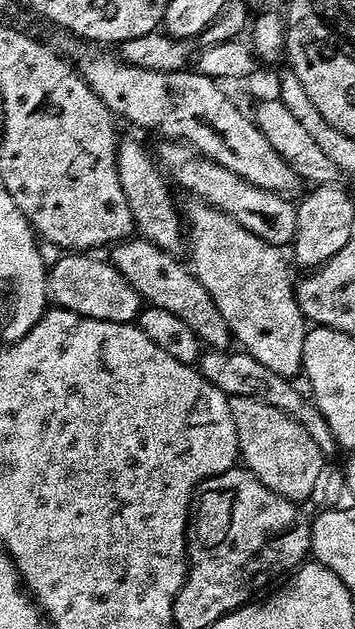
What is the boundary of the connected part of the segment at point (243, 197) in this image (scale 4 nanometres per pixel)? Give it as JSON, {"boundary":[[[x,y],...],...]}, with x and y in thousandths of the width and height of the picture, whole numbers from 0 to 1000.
{"boundary":[[[459,221],[445,227],[451,229],[448,243],[442,237],[445,261],[473,277],[482,273],[515,299],[552,307],[561,312],[552,315],[563,321],[634,335],[651,345],[662,345],[668,355],[679,355],[679,361],[713,367],[713,374],[724,374],[758,386],[808,393],[828,385],[831,374],[842,367],[837,326],[828,318],[823,321],[806,320],[811,315],[794,307],[738,300],[690,285],[679,285],[679,278],[645,272],[645,266],[623,266],[623,259],[555,242],[532,229],[490,221]]]}

